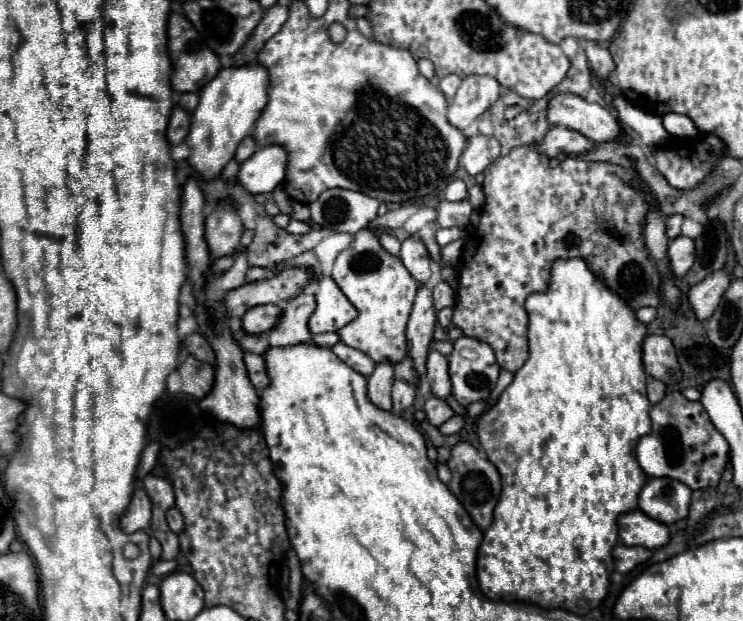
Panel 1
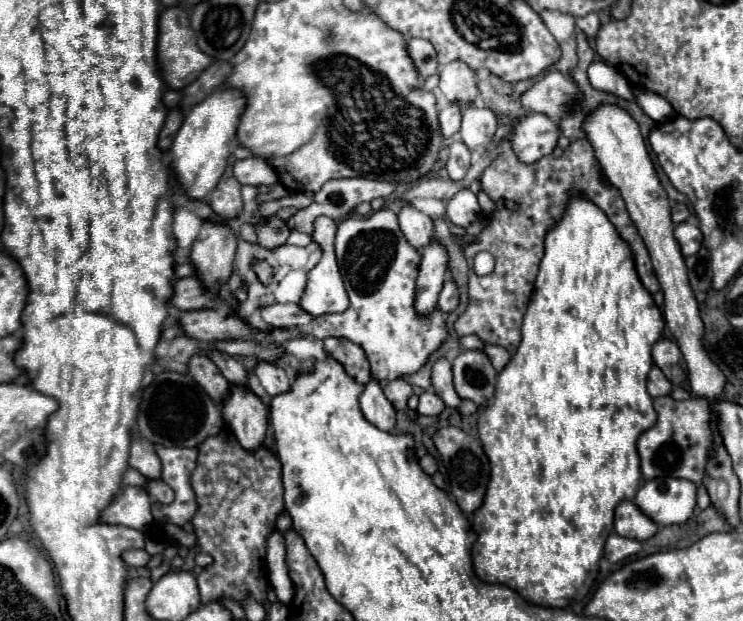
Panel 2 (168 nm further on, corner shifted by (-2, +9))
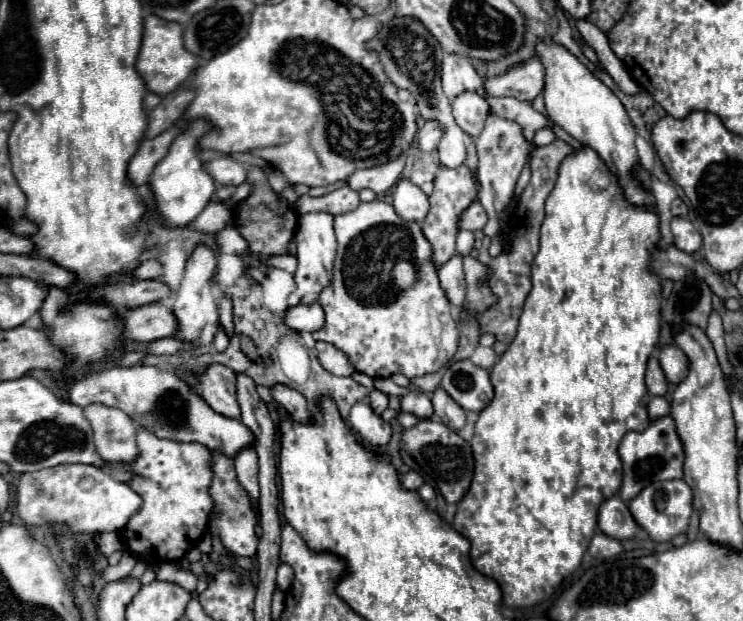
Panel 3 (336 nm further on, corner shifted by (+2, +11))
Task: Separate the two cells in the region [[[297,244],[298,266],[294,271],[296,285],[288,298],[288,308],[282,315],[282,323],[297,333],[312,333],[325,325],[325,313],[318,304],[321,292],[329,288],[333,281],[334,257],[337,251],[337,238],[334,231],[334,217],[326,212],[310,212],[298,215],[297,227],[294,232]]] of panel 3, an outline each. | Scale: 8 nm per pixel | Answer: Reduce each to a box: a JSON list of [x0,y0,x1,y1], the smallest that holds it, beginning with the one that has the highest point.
[[288,212,337,307],[281,302,325,335]]

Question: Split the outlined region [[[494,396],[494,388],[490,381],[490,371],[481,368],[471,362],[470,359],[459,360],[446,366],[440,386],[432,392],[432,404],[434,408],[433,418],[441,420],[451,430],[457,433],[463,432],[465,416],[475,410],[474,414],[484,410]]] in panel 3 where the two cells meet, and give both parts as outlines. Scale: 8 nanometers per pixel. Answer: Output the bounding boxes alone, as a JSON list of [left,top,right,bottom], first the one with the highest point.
[[440,360,494,413],[431,385,468,433]]

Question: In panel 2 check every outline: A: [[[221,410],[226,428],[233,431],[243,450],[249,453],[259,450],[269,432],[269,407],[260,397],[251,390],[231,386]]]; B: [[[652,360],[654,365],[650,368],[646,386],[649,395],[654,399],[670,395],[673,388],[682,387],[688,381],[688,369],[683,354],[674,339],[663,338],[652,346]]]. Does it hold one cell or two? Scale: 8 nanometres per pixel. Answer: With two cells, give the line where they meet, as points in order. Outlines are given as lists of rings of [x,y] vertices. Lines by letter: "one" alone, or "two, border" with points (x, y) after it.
A: one
B: two, border (654, 365), (662, 371), (673, 387)

